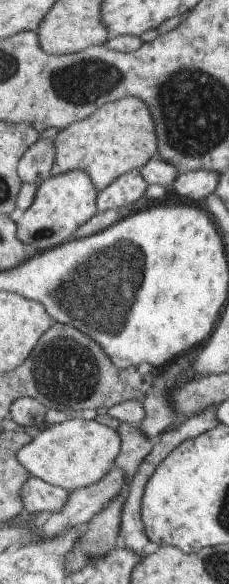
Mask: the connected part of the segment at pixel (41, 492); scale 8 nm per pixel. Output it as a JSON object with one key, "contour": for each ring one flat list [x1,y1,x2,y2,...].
{"contour":[[32,477,22,489,22,503,26,505,28,515,42,515,42,513,54,515,66,507,70,495,72,493,66,491,64,487]]}

